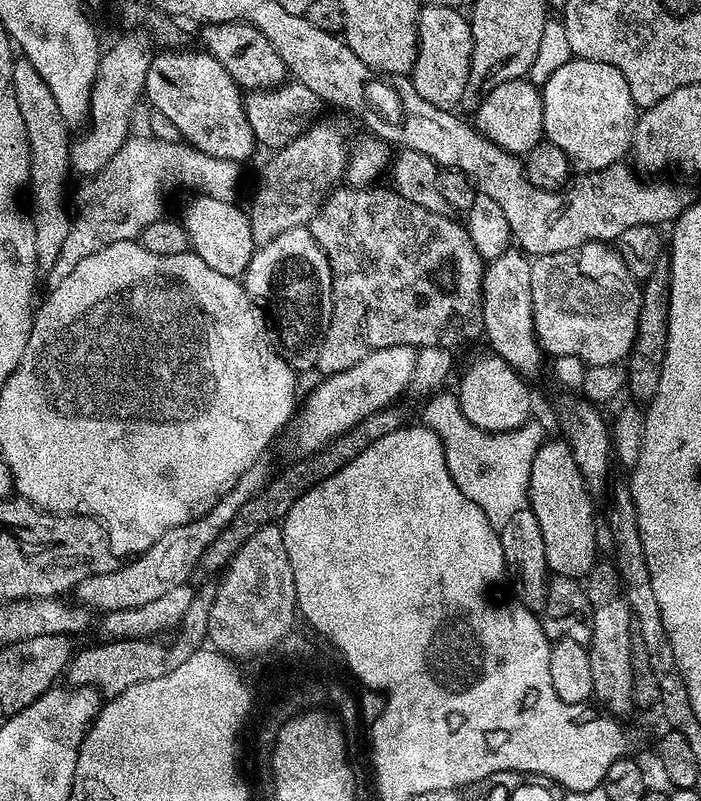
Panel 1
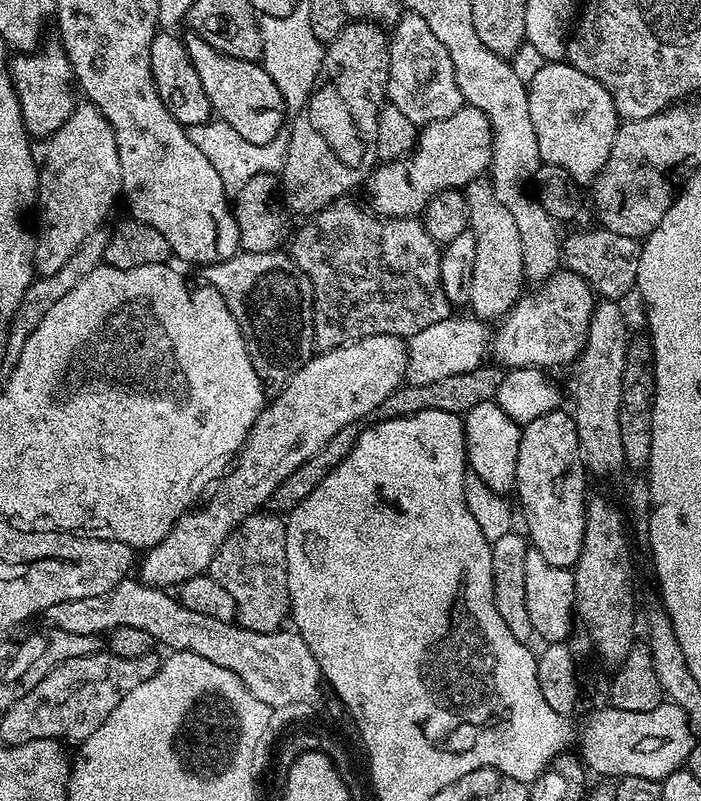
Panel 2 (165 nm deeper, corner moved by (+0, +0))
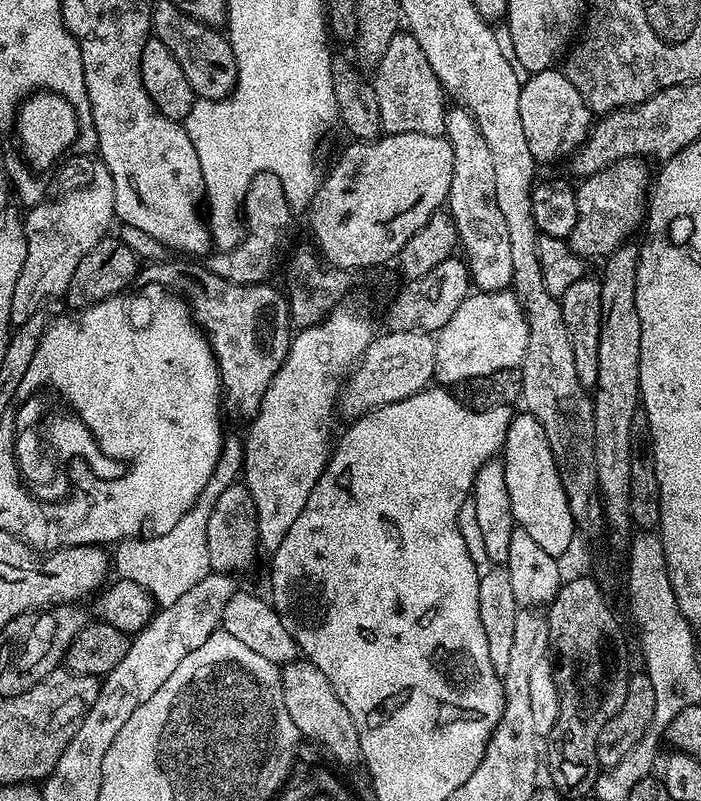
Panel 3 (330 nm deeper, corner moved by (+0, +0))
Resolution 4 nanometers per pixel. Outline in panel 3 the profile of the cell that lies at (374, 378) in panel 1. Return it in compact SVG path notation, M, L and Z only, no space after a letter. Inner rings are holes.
M473 291L454 310L450 322L435 333L436 374L441 385L463 385L503 368L519 369L524 363L528 341L528 319L515 291Z

